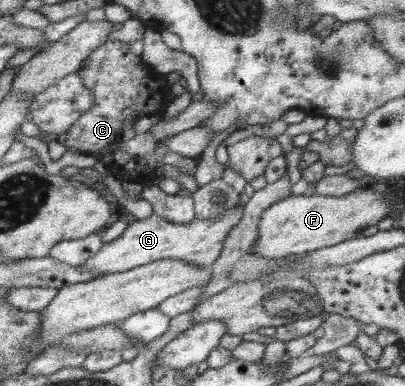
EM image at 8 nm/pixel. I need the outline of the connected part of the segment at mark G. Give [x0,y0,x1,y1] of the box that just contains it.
[80,200,244,275]

